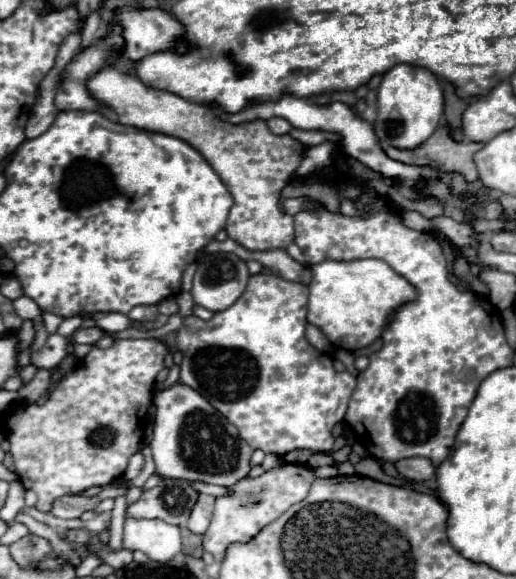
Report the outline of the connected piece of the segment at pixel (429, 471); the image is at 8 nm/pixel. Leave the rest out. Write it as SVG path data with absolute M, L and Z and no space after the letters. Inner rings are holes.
M409 457L409 459L399 459L395 463L395 469L409 481L427 481L435 475L435 467L431 461L423 457Z

